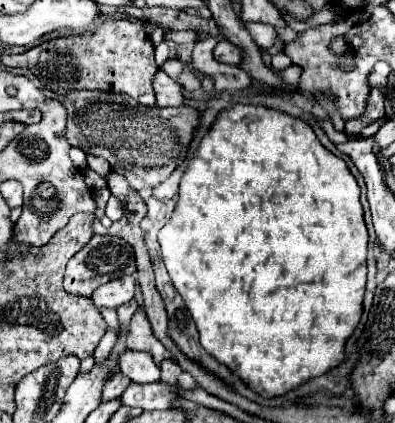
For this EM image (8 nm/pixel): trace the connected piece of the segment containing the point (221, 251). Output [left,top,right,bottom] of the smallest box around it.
[159,105,367,399]

